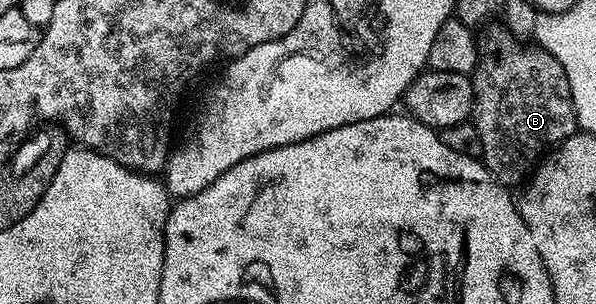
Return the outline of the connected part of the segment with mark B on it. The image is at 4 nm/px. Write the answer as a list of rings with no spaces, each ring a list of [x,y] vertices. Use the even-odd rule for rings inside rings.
[[[504,25],[492,26],[485,26],[484,36],[479,36],[480,61],[470,76],[476,94],[474,122],[478,129],[478,137],[482,137],[484,166],[493,179],[512,189],[515,188],[515,183],[523,184],[529,178],[530,172],[545,152],[577,134],[576,110],[572,104],[570,81],[566,81],[566,73],[562,65],[558,65],[555,57],[549,51],[543,51],[539,45],[523,47],[525,44]]]

